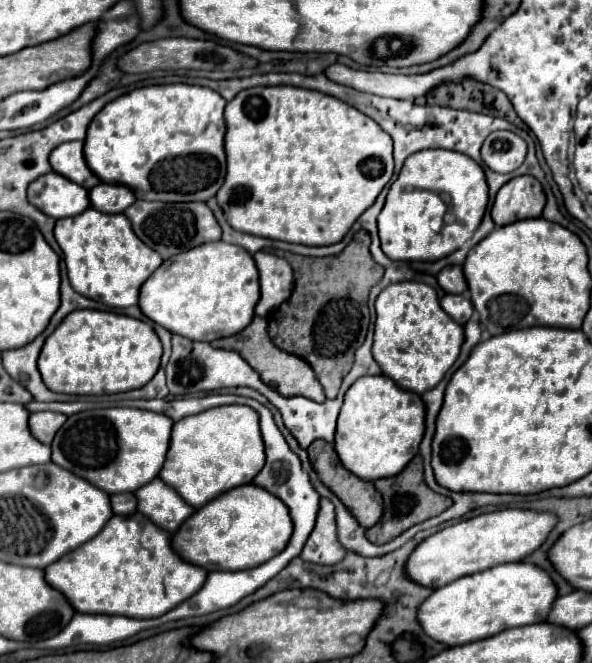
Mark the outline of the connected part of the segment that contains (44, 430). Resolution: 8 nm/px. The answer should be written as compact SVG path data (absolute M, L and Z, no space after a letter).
M35 412L29 416L29 432L43 444L51 444L55 432L67 420L65 414L57 412Z

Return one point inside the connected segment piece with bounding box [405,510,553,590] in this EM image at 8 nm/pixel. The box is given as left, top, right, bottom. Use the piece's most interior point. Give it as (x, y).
(470, 546)

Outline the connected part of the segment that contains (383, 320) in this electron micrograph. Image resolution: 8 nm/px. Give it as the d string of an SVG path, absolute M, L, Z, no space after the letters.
M399 282L377 296L373 358L399 388L423 394L435 388L453 366L463 344L463 328L439 306L437 292L423 282Z

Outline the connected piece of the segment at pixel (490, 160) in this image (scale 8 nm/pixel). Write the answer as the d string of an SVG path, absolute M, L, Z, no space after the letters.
M499 130L491 132L481 148L481 158L483 162L499 174L507 174L517 170L527 154L527 144L523 138L519 138L513 132Z

